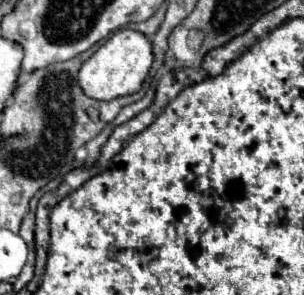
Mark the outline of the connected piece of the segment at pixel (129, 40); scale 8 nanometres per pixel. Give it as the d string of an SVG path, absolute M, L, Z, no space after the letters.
M122 28L116 30L94 54L90 60L84 62L78 74L80 88L86 96L94 100L114 100L120 96L130 96L138 92L148 76L148 70L154 62L152 42L138 30Z

